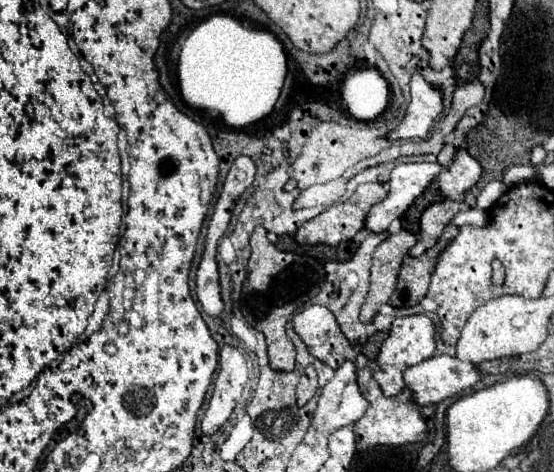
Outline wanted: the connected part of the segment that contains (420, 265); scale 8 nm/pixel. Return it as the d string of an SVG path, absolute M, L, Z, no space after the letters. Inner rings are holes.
M448 225L442 233L442 237L438 239L438 243L428 249L424 255L420 257L406 257L402 267L400 267L400 273L398 273L398 283L396 283L396 291L390 299L390 305L392 307L412 307L412 305L418 305L426 291L428 291L428 285L430 285L430 275L434 271L434 265L436 265L436 259L440 255L440 251L458 235L458 227L454 225Z

